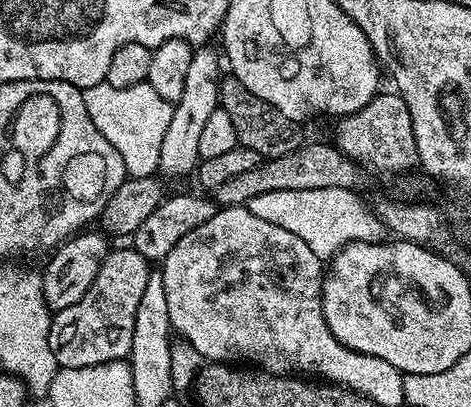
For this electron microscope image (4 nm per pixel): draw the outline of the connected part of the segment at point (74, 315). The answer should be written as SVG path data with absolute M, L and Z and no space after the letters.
M131 248L125 250L110 249L107 257L101 261L99 276L91 280L91 288L71 308L63 308L52 315L53 323L49 339L51 352L55 352L55 360L60 369L87 368L91 364L119 362L128 359L131 352L131 336L135 332L135 312L139 309L139 299L147 288L151 264L139 252Z

